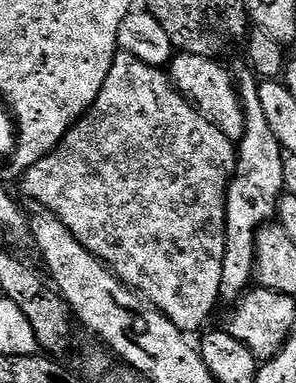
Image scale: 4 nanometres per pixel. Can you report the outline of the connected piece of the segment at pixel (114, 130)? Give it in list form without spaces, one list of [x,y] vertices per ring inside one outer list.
[[[118,50],[117,56],[113,58],[113,64],[111,65],[111,73],[107,73],[107,81],[103,81],[103,89],[99,93],[99,97],[95,97],[95,101],[89,110],[78,119],[75,126],[67,132],[65,136],[59,141],[59,145],[54,149],[47,157],[43,157],[39,161],[35,161],[35,165],[31,165],[29,170],[25,172],[23,178],[20,180],[21,187],[25,190],[25,195],[29,199],[34,199],[38,204],[36,205],[40,210],[49,211],[55,217],[59,217],[59,221],[63,223],[71,231],[75,237],[75,241],[79,241],[79,245],[83,245],[83,249],[87,249],[95,257],[99,257],[99,261],[103,261],[107,264],[113,272],[122,279],[124,283],[132,291],[142,295],[143,298],[155,309],[159,309],[159,313],[163,313],[170,319],[180,331],[186,333],[194,333],[193,331],[200,332],[202,328],[206,326],[205,322],[209,319],[209,314],[216,309],[217,303],[221,299],[221,282],[223,281],[223,253],[225,252],[225,226],[227,225],[227,209],[225,208],[225,202],[227,201],[227,189],[229,188],[229,182],[233,176],[233,170],[237,167],[237,148],[234,140],[228,139],[223,133],[219,133],[219,129],[215,129],[215,125],[211,125],[211,121],[207,121],[207,117],[203,117],[201,112],[189,102],[185,96],[178,93],[177,88],[173,85],[173,80],[169,78],[168,74],[162,68],[152,67],[147,65],[143,61],[139,61],[139,57],[131,57],[131,53]]]

